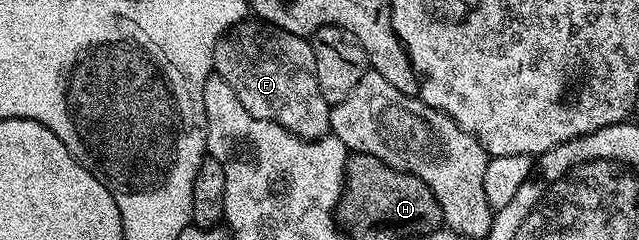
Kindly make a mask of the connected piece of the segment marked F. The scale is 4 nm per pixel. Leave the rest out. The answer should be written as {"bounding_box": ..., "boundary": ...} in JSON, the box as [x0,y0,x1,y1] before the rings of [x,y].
{"bounding_box":[213,20,331,138],"boundary":[[[260,20],[236,23],[218,38],[213,49],[216,77],[227,80],[251,116],[287,128],[300,138],[323,138],[330,133],[331,104],[319,92],[315,76],[315,52],[308,37],[292,34]]]}

